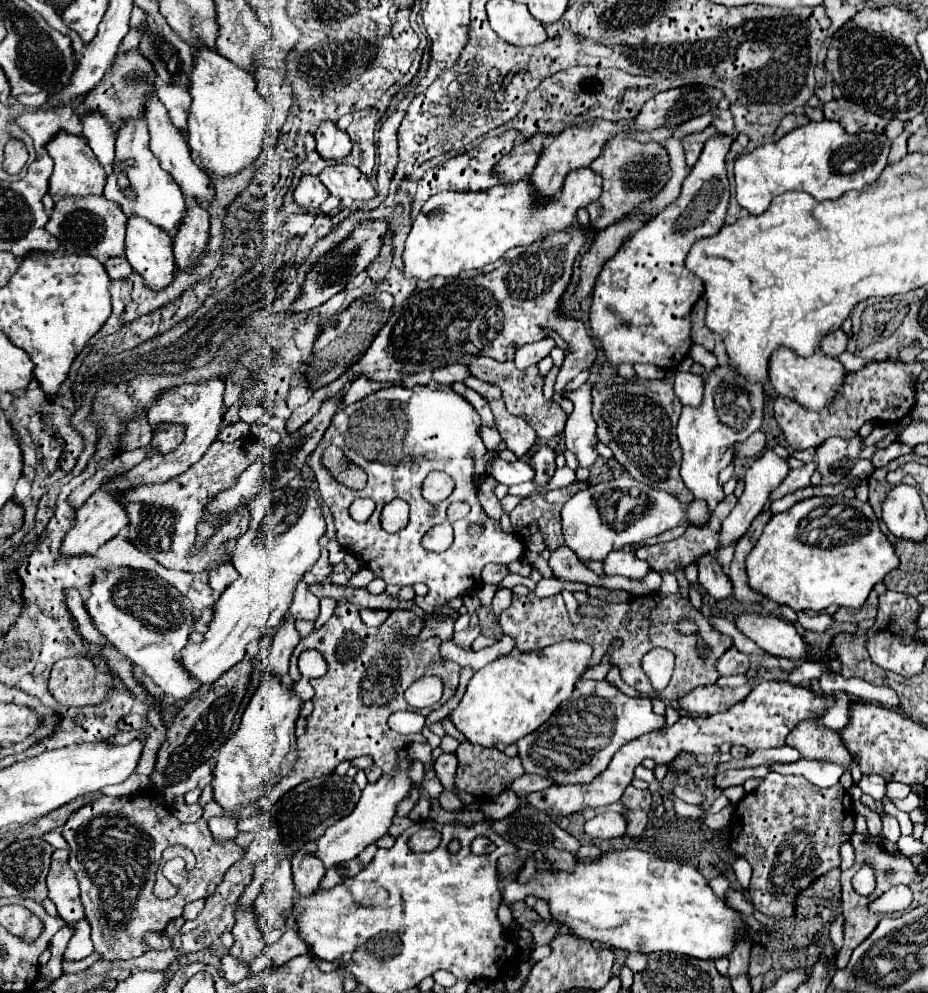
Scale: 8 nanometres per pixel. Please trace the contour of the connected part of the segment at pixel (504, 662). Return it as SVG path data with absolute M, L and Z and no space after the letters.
M560 641L542 651L510 653L476 671L458 707L450 713L454 725L482 747L510 745L538 729L574 691L576 681L590 669L592 649L584 641Z

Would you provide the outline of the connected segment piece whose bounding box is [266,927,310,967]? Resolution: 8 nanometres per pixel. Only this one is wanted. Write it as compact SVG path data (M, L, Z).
M288 927L284 931L284 935L280 937L280 941L276 941L274 945L266 947L266 955L272 959L272 965L284 965L286 961L308 953L310 947L302 941L302 937L298 937L298 931L294 927Z

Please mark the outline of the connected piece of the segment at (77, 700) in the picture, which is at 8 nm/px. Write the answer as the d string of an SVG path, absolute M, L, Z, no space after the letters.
M68 657L54 663L48 689L60 701L72 707L98 705L106 695L112 677L82 657Z

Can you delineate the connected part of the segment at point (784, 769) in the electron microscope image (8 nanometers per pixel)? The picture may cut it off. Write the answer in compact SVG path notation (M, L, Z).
M800 759L796 763L772 763L768 764L767 767L771 772L782 773L782 775L802 775L818 787L836 785L838 779L842 777L842 773L846 771L844 767L838 767L832 763L826 763L826 767L824 767L824 763L806 761L806 759Z

